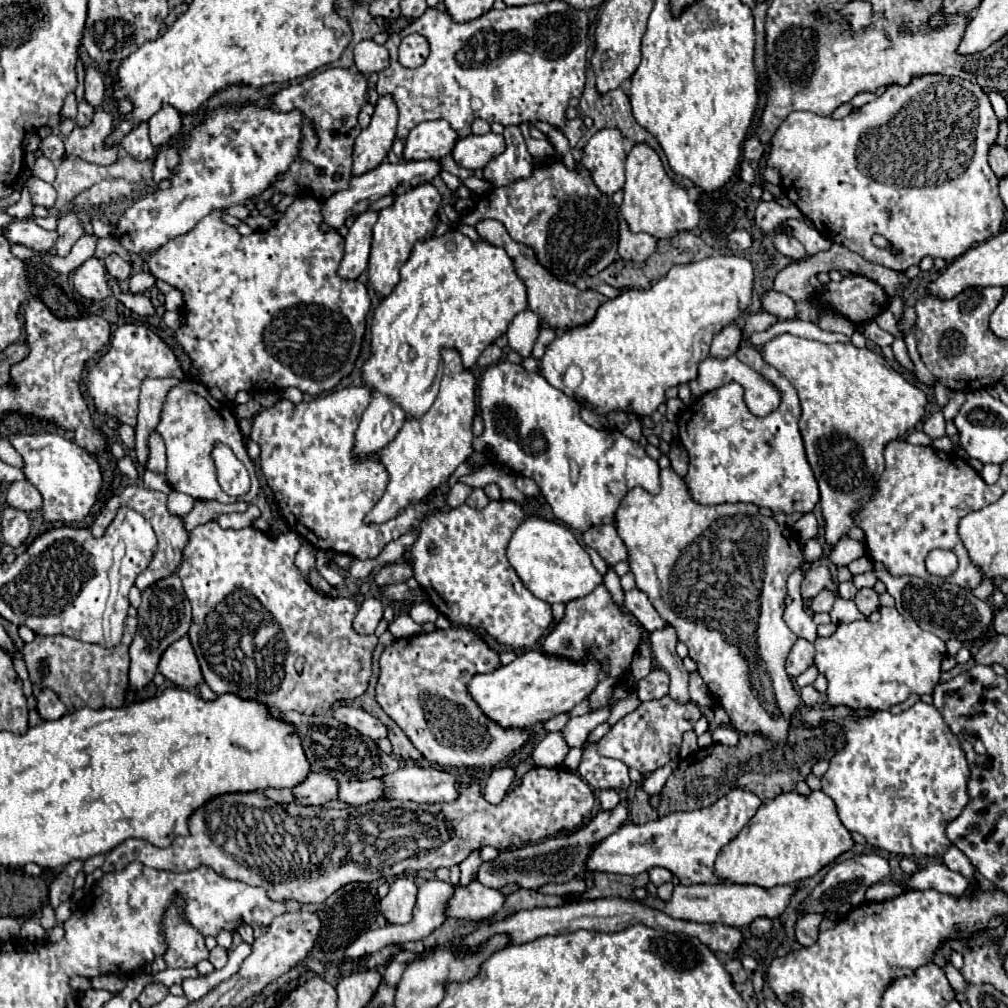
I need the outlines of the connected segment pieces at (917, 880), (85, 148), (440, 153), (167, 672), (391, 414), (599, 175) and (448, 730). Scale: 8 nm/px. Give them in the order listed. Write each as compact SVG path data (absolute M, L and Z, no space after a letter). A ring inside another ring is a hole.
M937 862L937 864L929 864L929 866L923 866L917 872L913 872L903 882L903 886L905 886L905 890L927 890L927 888L933 888L937 892L959 896L959 894L965 892L969 882L959 872L953 872L945 864Z
M97 110L89 126L77 126L65 138L65 150L69 156L77 156L93 164L113 164L117 160L117 146L105 150L103 140L113 130L113 116L107 110Z
M431 120L417 124L407 140L403 158L405 160L439 160L451 154L457 134L447 120Z
M187 636L173 642L159 662L159 672L179 688L195 688L203 682L197 656Z
M375 394L361 416L355 434L353 458L363 460L369 456L377 456L397 436L397 430L401 430L403 422L403 410L397 408L389 398Z
M603 128L583 148L581 164L589 170L593 184L607 196L619 192L625 184L623 136L615 128Z
M463 626L395 640L381 654L379 668L379 682L375 686L377 704L431 764L491 770L497 764L509 762L511 754L529 740L529 732L525 730L499 728L467 694L467 682L475 674L499 668L499 654ZM451 714L461 718L459 732L453 732L455 720Z

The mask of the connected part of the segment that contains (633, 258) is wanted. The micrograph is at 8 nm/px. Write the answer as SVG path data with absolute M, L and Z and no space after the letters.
M619 218L619 256L629 262L645 262L655 252L657 240L649 234L631 234L627 222Z

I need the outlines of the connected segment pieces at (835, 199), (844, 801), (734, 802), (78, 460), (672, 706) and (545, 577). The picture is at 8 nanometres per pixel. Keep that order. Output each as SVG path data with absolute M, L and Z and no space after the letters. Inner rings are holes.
M927 74L927 76L915 78L909 86L897 86L897 84L887 86L885 90L877 92L877 98L873 102L861 106L859 110L851 112L847 118L841 118L841 120L817 116L813 112L791 112L783 120L783 124L779 126L779 130L775 132L775 136L771 140L767 166L773 166L781 172L783 194L791 202L795 202L795 206L803 212L803 216L809 218L827 240L847 246L851 252L861 254L871 264L881 264L885 268L903 272L903 270L911 268L913 264L919 264L925 256L943 258L945 262L953 262L955 258L965 254L973 244L985 242L1001 230L1001 224L1005 218L1005 204L1001 202L1001 196L999 196L999 178L993 174L993 170L987 162L987 154L989 154L993 142L997 140L997 132L999 132L999 122L997 122L997 116L993 114L989 96L977 84L971 84L961 78L945 78L941 74ZM873 234L885 236L891 242L893 252L887 248L877 248L871 242Z
M919 700L901 714L879 710L871 716L855 716L847 706L811 708L799 714L799 720L809 728L825 726L825 722L845 726L845 746L829 760L829 770L823 774L823 792L835 800L839 818L849 832L863 834L873 848L905 858L941 858L945 854L951 844L945 834L945 826L969 804L969 764L965 762L965 752L961 750L957 736L933 706Z
M741 788L727 792L713 806L693 810L693 812L673 812L661 820L647 824L623 824L609 838L603 838L585 860L585 868L591 872L615 872L635 876L647 872L655 866L663 866L671 870L681 884L721 884L725 882L715 874L715 860L723 846L727 846L741 828L753 818L753 814L761 808L761 800Z
M15 432L9 434L9 444L21 454L23 458L23 474L27 482L31 482L43 496L41 504L41 520L43 524L77 524L81 522L91 506L95 504L95 498L101 488L101 470L95 458L91 458L83 448L79 448L75 442L55 434L55 432L43 432L43 434L25 434Z
M663 696L661 700L649 700L643 702L637 710L621 718L601 740L599 740L599 754L607 758L617 758L625 762L629 768L639 770L643 776L655 772L657 768L663 768L671 760L679 758L681 748L681 736L687 730L693 730L695 722L701 718L701 712L697 704L677 704L669 696Z
M535 514L527 516L519 528L511 536L511 546L507 548L507 558L511 566L515 568L517 576L523 580L523 584L541 600L555 604L555 602L571 602L575 598L587 596L589 592L595 590L603 582L603 576L595 570L591 564L589 554L573 532L557 522L543 520Z

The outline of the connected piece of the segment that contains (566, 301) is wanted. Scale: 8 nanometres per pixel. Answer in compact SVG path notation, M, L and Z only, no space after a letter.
M481 220L475 230L493 246L501 246L509 258L513 258L513 266L519 274L519 278L525 282L525 288L527 288L527 296L529 296L529 308L545 322L549 322L549 326L557 328L557 330L567 330L567 328L573 328L573 326L581 326L581 324L587 324L593 320L597 308L605 302L605 296L595 292L595 290L579 290L577 286L573 284L567 284L563 280L555 280L541 264L537 264L537 258L533 254L533 250L529 246L523 246L523 244L517 244L509 238L509 234L505 232L503 224L497 222L497 220Z

